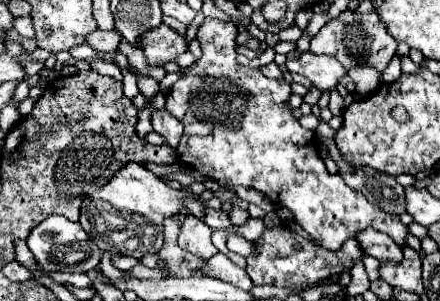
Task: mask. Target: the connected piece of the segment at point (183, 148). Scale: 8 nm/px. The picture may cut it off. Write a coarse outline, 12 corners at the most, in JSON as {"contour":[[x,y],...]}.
{"contour":[[237,25],[165,101],[183,167],[291,209],[337,251],[397,215],[327,173],[291,85],[237,63]]}

